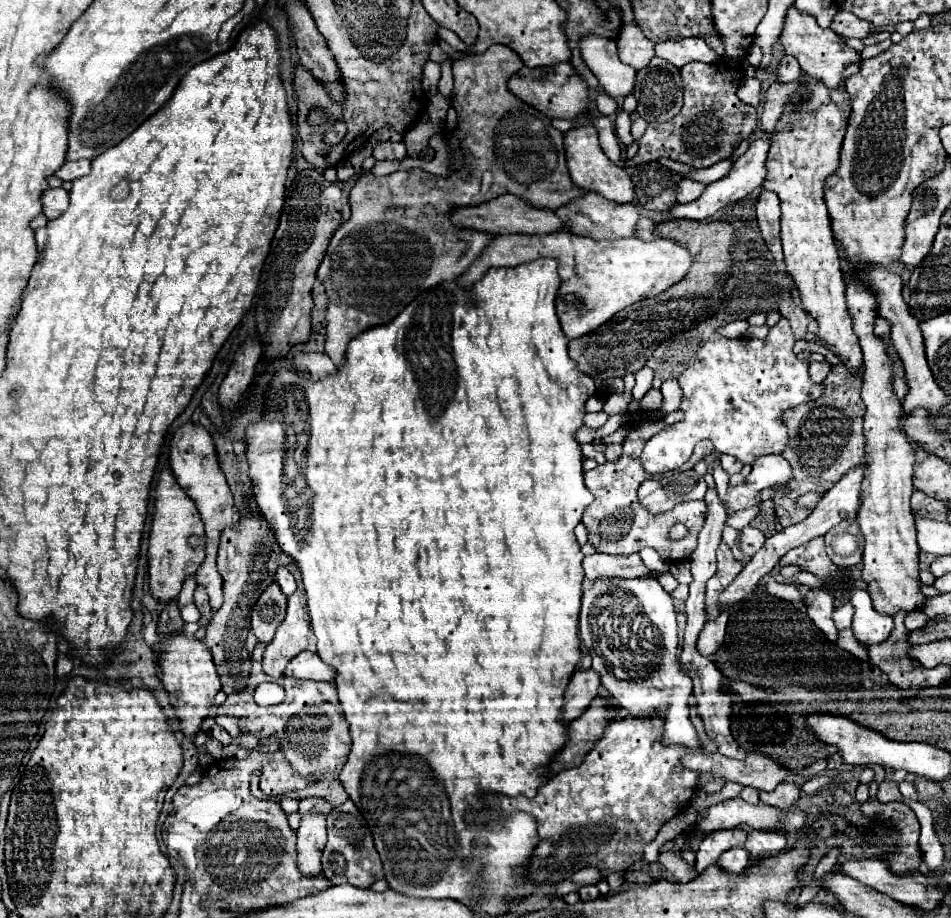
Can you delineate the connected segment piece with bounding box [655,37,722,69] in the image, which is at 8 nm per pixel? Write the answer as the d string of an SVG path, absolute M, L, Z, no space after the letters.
M686 37L682 41L665 41L656 45L656 56L674 63L678 69L692 61L704 63L720 63L720 55L716 55L700 37Z

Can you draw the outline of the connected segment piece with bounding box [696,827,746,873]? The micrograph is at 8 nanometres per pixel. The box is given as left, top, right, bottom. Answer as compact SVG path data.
M736 827L732 831L716 831L700 843L700 849L696 853L696 873L704 873L706 867L718 865L718 857L738 845L744 845L746 831L742 827Z

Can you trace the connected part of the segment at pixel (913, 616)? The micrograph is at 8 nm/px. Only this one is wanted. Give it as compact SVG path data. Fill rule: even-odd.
M915 611L906 616L905 626L909 632L924 627L928 617L922 611Z

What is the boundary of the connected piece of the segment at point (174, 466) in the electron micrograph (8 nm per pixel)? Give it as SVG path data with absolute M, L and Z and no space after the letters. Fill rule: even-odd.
M184 423L170 435L170 469L178 485L184 489L184 493L196 503L200 519L206 527L206 559L204 563L200 563L196 571L196 581L206 587L212 609L218 609L222 605L222 577L216 569L216 551L218 551L222 531L226 527L236 525L236 515L234 515L232 493L218 467L218 457L216 457L212 437L204 427L196 423Z

